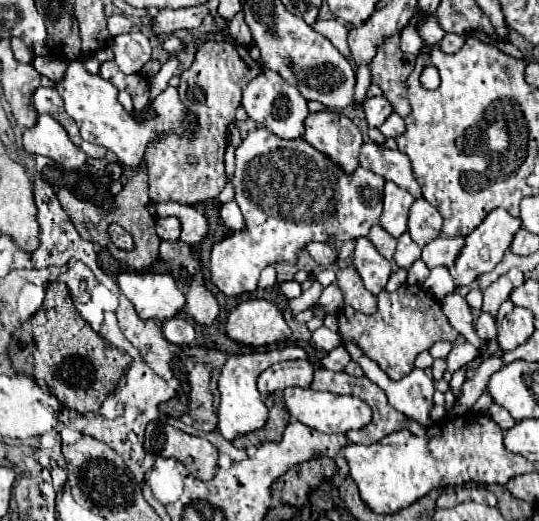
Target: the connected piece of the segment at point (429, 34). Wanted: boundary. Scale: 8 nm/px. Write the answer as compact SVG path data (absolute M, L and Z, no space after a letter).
M428 16L428 18L422 18L422 24L418 26L418 34L426 40L426 48L422 52L428 52L432 46L440 44L440 40L446 32L438 26L438 20L434 16Z

